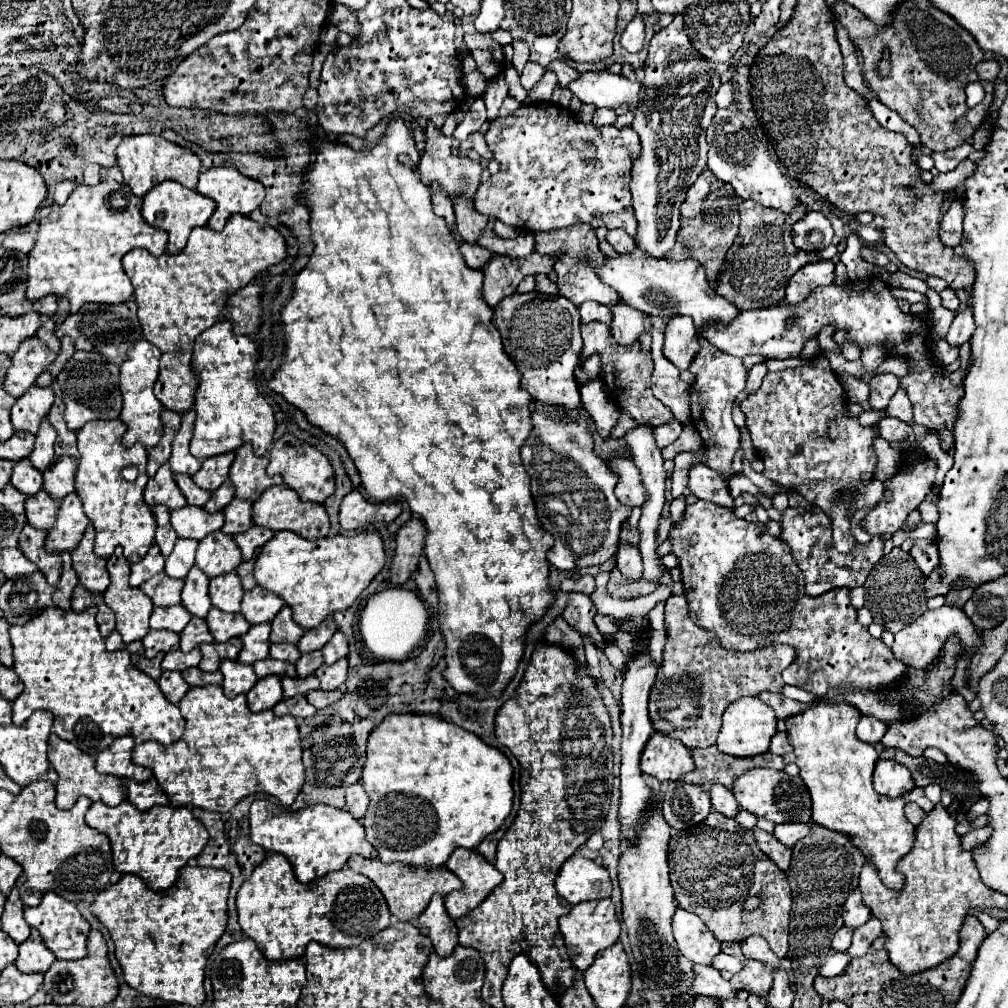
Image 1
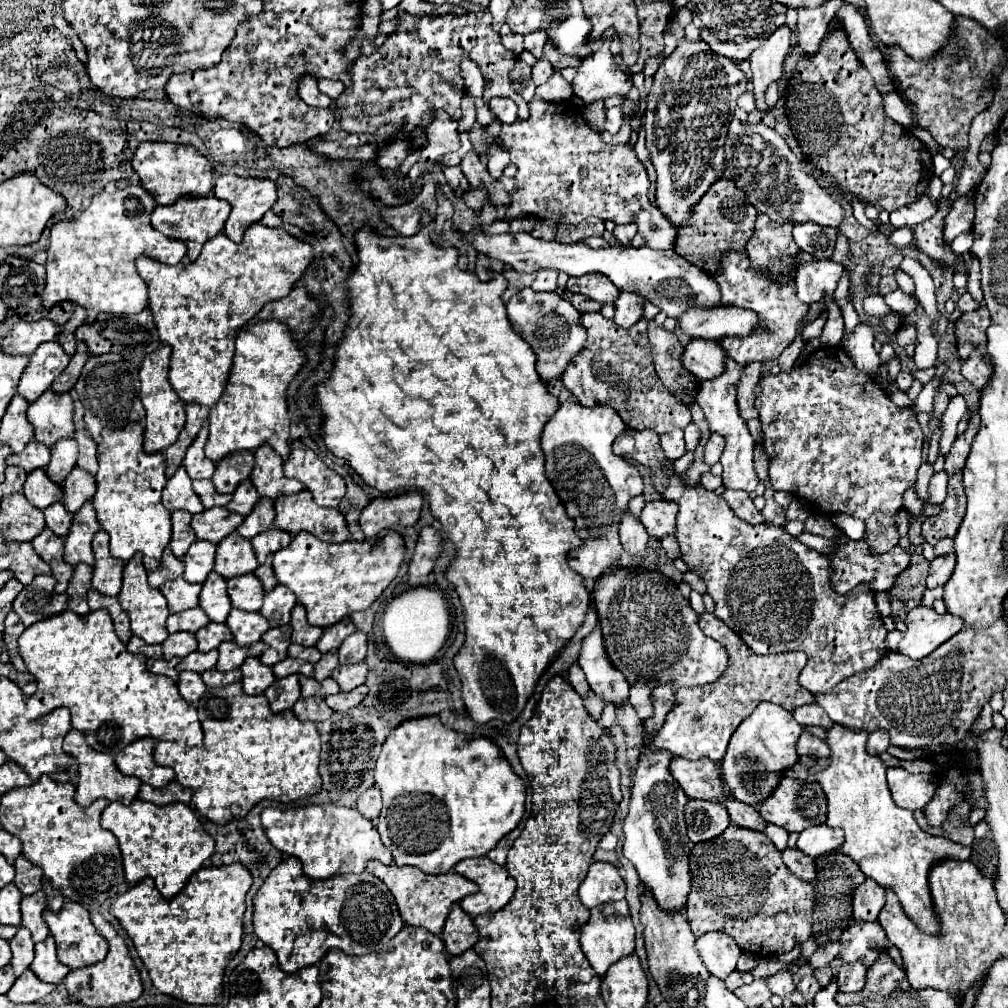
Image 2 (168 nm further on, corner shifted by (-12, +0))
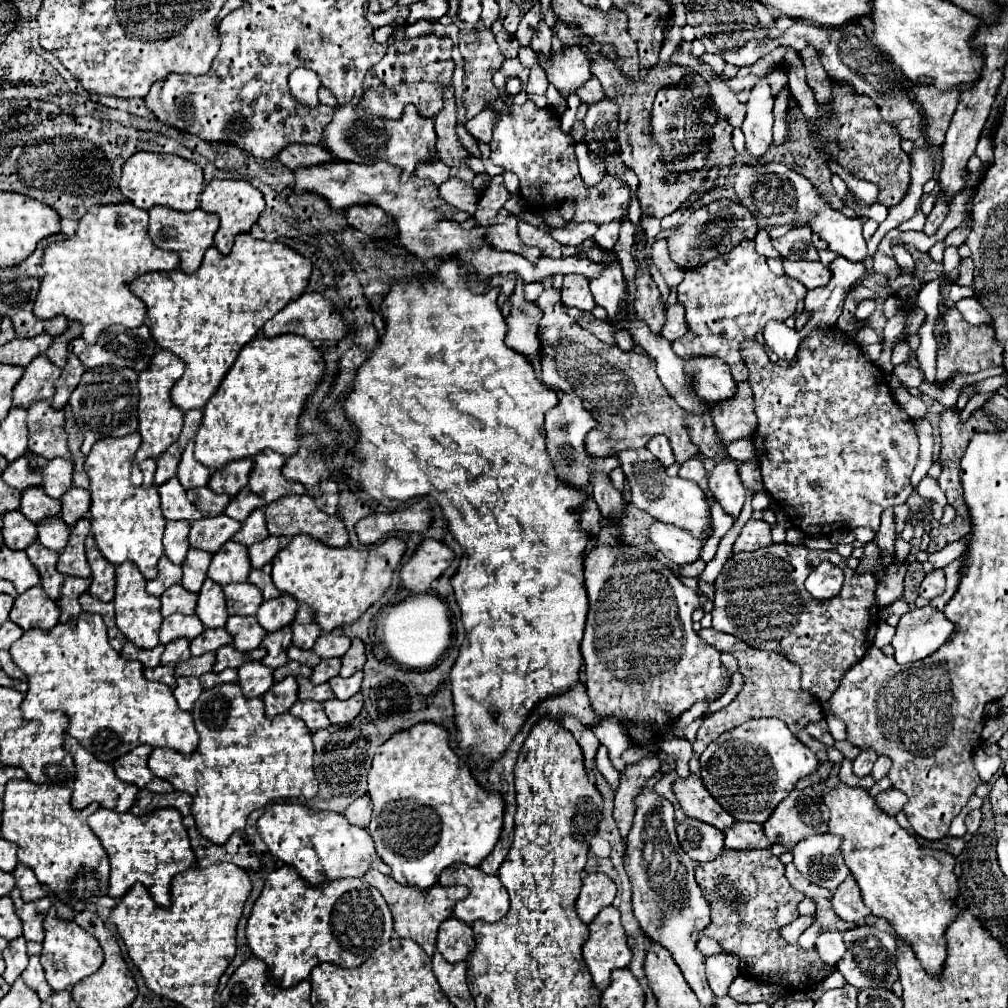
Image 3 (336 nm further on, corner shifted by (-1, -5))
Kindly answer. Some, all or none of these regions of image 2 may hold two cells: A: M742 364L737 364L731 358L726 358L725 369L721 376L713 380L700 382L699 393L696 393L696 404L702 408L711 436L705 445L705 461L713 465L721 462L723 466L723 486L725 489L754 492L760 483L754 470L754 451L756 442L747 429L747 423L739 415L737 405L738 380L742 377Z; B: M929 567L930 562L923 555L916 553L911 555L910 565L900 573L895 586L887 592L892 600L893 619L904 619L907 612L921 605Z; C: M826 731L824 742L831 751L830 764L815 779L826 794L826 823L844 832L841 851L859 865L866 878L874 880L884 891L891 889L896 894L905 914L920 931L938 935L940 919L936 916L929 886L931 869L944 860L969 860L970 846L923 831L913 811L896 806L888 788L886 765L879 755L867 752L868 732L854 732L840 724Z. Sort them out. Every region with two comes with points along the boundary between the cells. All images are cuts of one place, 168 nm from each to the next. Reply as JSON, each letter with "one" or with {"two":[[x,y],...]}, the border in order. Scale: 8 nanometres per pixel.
{"A":{"two":[[711,433],[718,432],[723,437],[724,444],[719,456],[720,461]]},"B":"one","C":"one"}

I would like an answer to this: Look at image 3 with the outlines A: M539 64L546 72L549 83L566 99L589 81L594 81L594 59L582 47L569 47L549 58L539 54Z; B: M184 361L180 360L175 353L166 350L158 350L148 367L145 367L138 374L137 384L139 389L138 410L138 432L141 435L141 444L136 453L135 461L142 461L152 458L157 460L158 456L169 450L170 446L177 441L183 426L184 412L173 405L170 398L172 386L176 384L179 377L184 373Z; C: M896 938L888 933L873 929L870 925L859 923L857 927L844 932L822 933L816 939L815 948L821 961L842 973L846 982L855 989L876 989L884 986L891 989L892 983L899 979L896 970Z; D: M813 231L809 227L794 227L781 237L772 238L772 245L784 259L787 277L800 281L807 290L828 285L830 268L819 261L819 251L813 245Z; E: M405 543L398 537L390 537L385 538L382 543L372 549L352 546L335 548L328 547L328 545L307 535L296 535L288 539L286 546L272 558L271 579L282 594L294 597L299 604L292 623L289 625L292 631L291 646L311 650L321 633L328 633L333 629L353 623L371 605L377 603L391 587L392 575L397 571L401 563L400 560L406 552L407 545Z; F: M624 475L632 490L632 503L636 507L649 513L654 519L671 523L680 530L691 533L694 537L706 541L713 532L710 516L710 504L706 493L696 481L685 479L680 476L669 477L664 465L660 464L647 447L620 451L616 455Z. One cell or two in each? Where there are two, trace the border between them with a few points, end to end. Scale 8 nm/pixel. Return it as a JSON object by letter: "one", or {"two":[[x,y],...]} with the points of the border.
{"A":"one","B":"one","C":{"two":[[841,932],[844,951],[834,967]]},"D":{"two":[[784,259],[801,259],[818,260]]},"E":{"two":[[298,603],[305,604],[311,610],[312,620],[322,632]]},"F":"one"}

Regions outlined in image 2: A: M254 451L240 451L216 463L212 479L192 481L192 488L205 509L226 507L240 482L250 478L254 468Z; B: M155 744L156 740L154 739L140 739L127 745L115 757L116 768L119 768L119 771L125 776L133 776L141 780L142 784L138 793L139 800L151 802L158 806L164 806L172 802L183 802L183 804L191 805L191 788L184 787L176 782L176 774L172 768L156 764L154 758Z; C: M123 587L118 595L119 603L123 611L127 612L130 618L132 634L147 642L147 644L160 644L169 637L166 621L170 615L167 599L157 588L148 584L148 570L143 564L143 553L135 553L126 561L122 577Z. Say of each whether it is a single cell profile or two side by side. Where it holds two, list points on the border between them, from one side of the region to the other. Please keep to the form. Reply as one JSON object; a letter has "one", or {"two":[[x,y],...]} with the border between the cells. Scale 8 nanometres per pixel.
{"A":{"two":[[212,479],[212,484],[217,491],[231,494]]},"B":{"two":[[175,780],[173,779],[159,786],[142,783]]},"C":"one"}

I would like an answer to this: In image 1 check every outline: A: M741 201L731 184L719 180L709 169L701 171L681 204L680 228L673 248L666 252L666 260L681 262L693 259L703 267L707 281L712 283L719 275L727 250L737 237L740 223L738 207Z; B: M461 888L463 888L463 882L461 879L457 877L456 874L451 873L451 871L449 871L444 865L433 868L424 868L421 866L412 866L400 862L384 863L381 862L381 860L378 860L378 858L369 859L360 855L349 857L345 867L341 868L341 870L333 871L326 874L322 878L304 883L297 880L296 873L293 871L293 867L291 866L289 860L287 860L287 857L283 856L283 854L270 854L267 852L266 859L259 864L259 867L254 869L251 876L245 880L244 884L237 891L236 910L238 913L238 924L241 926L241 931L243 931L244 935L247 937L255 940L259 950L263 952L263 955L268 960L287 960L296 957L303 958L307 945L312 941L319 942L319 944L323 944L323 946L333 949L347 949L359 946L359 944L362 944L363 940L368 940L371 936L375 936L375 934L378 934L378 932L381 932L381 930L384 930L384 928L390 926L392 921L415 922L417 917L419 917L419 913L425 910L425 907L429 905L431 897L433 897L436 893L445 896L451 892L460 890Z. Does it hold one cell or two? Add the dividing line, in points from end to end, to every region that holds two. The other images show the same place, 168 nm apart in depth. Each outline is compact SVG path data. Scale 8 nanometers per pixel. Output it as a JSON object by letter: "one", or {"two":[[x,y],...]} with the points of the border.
{"A":"one","B":{"two":[[345,866],[358,873],[362,873],[374,884],[382,895],[392,920]]}}

